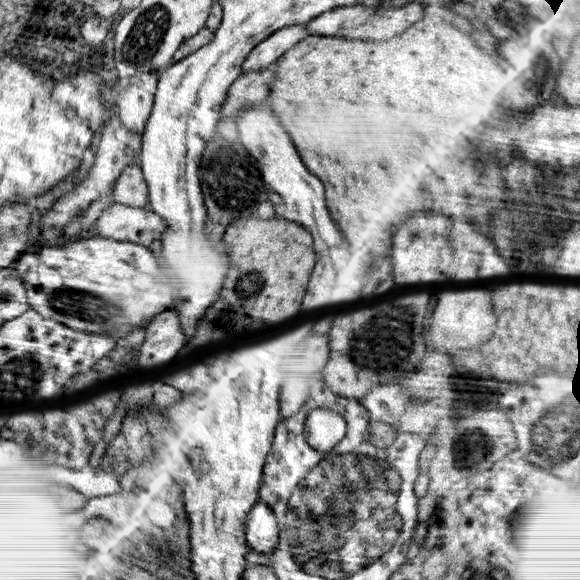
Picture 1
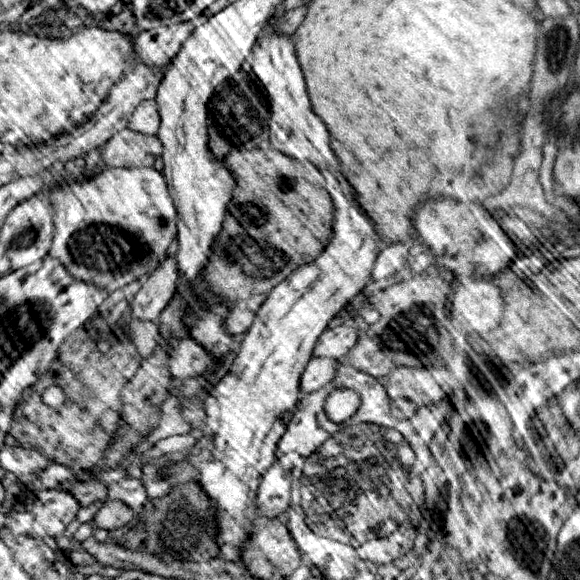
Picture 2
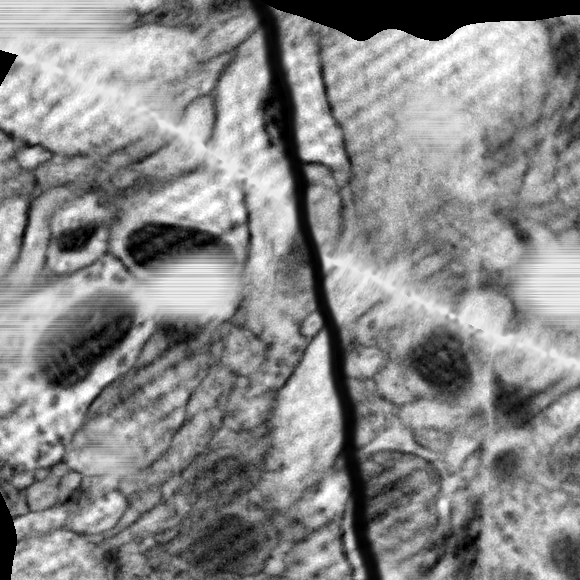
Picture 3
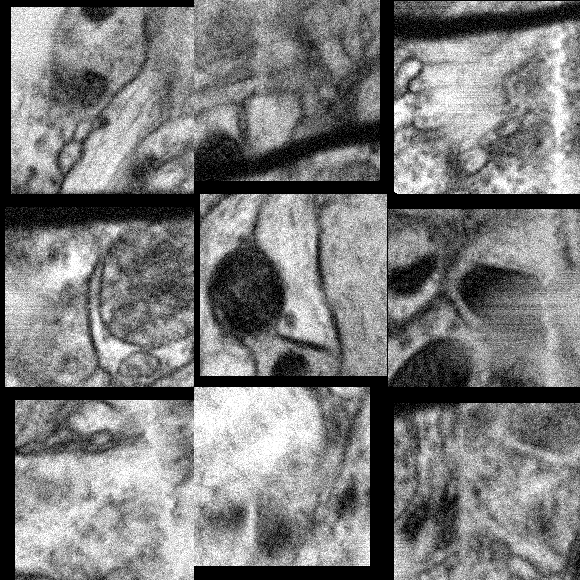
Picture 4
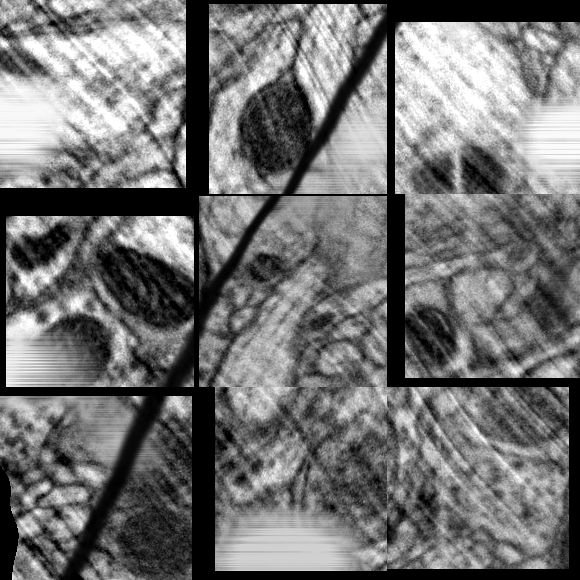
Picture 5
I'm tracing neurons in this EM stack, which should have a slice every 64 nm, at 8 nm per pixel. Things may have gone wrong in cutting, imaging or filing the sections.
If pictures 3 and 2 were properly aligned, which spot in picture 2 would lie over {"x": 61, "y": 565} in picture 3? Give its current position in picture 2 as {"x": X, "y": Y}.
{"x": 13, "y": 568}

